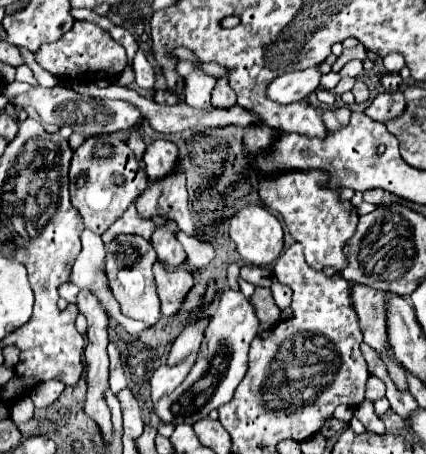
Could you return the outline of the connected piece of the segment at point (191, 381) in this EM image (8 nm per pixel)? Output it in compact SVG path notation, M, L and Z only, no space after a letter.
M231 288L223 290L219 306L215 308L211 322L205 330L205 338L191 372L187 374L183 384L179 384L169 396L163 396L153 408L159 420L171 424L193 424L195 420L207 418L211 410L227 404L233 398L239 380L243 380L247 372L247 350L257 334L257 328L259 320L253 312L249 298Z

